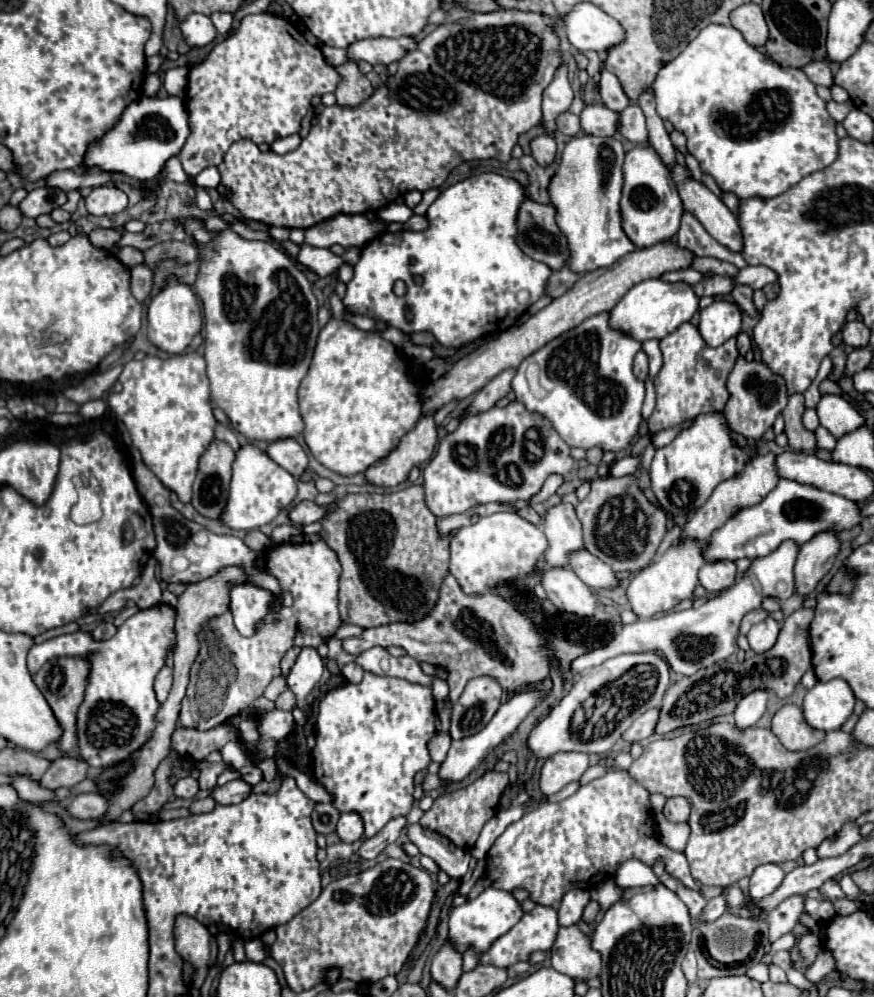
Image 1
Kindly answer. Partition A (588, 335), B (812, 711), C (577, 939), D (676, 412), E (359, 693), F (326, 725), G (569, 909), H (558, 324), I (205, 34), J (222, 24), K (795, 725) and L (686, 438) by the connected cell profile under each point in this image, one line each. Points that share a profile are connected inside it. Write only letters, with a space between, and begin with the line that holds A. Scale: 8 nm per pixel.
A
B
C
D
E F
G
H
I
J
K
L

